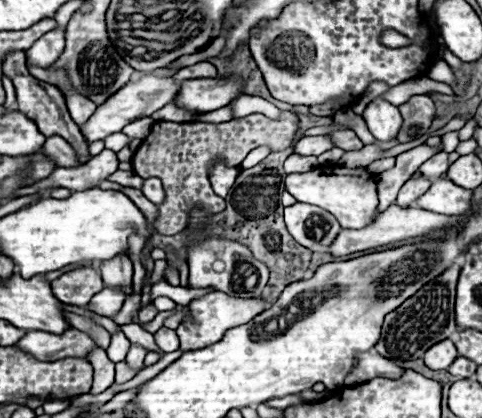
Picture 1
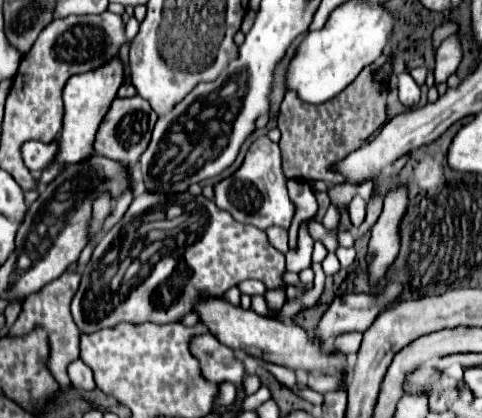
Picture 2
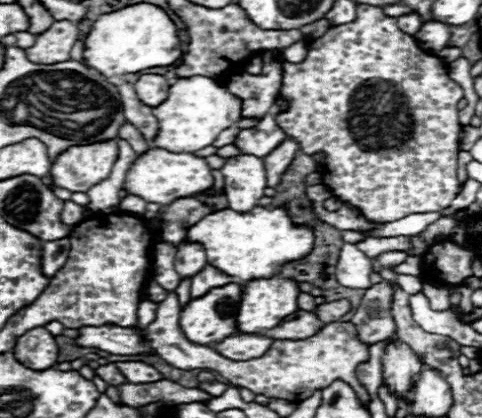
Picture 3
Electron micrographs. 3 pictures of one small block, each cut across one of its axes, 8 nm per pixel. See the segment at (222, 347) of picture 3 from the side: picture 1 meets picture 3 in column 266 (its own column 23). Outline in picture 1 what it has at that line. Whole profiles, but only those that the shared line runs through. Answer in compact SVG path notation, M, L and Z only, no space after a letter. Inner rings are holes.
M68 328L64 334L44 334L40 330L32 330L16 346L42 360L58 360L64 356L88 358L88 354L98 348L86 332L76 328Z

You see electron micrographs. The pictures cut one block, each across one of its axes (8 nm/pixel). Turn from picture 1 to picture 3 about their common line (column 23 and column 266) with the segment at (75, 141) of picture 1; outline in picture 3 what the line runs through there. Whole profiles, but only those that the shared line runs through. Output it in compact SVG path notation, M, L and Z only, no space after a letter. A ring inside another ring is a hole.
M268 50L262 54L262 74L260 76L252 76L246 72L240 74L232 74L228 78L228 90L242 100L242 118L262 118L266 112L270 112L270 108L274 106L274 98L280 92L282 86L282 64L284 58L276 58L274 50Z

